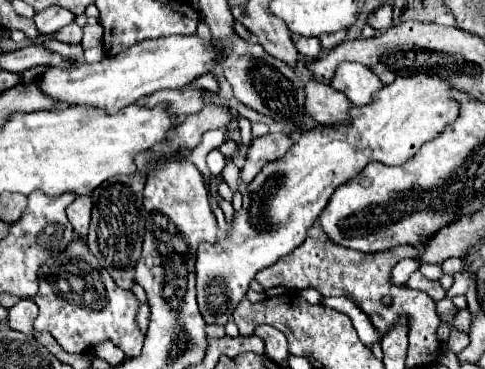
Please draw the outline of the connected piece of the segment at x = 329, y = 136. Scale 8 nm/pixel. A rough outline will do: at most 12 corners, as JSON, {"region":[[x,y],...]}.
{"region":[[399,76],[351,124],[263,166],[223,242],[197,250],[197,302],[227,324],[335,188],[397,166],[459,116],[453,84]]}

